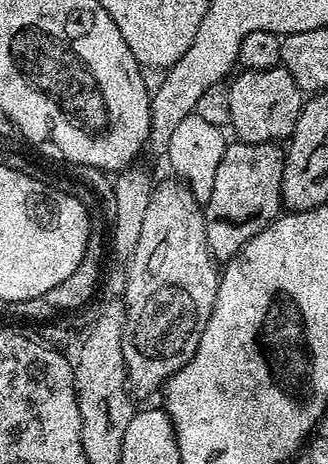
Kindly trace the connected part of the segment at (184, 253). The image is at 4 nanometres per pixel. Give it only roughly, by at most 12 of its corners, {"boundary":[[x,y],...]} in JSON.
{"boundary":[[158,182],[128,256],[125,381],[195,353],[219,267],[203,204]]}

